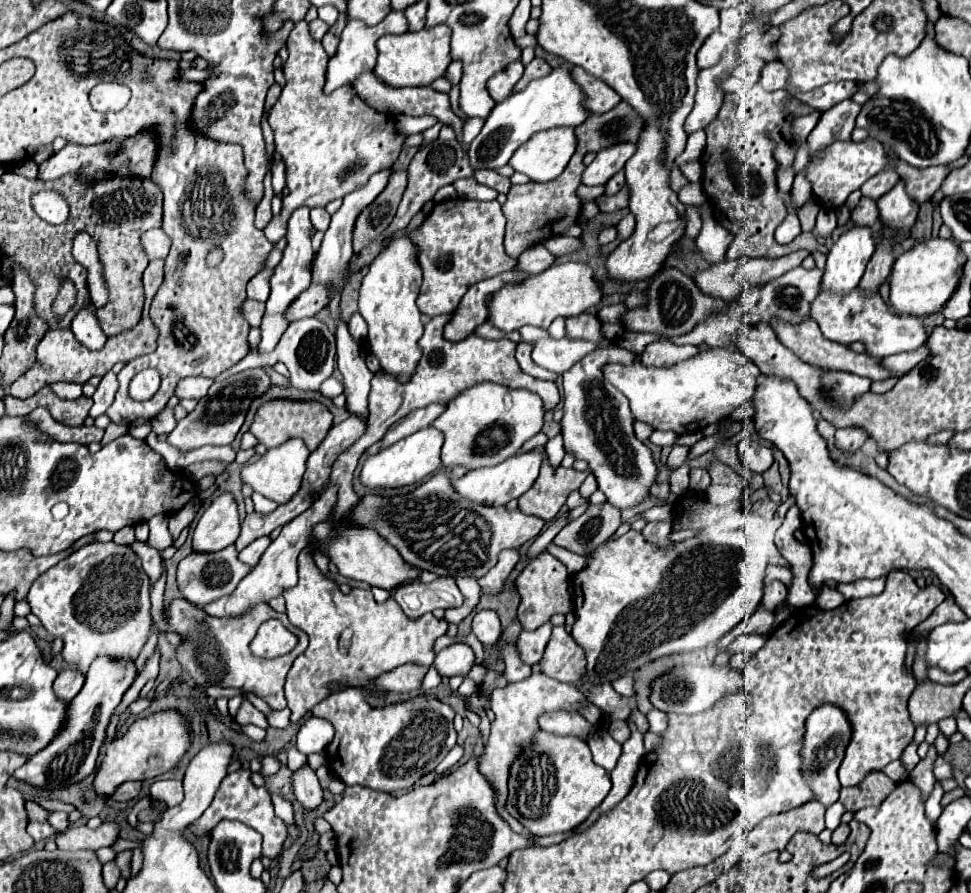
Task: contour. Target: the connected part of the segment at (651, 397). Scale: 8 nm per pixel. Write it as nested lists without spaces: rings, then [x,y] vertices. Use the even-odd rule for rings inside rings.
[[[709,347],[667,369],[645,367],[637,359],[629,367],[607,365],[603,373],[605,379],[629,399],[631,413],[637,421],[645,421],[653,425],[653,429],[687,435],[727,419],[739,405],[749,401],[757,387],[759,369],[751,359],[743,357],[743,353],[733,353],[723,347]]]

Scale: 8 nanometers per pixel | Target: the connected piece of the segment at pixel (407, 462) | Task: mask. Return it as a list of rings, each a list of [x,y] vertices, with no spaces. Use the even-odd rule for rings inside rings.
[[[427,427],[423,431],[417,431],[401,441],[397,441],[395,445],[379,451],[377,455],[369,457],[361,469],[361,475],[359,475],[359,481],[361,485],[369,487],[369,489],[395,489],[395,487],[405,487],[405,485],[413,485],[413,483],[419,483],[423,481],[427,475],[435,473],[441,465],[441,459],[439,459],[439,451],[441,451],[441,445],[443,445],[443,435],[433,429],[433,427]]]

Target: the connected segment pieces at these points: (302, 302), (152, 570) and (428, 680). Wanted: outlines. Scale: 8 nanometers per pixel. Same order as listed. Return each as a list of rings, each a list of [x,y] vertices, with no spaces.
[[[311,285],[309,289],[305,289],[293,303],[291,309],[287,311],[287,317],[291,317],[291,321],[303,319],[303,317],[313,317],[317,315],[323,307],[327,307],[331,297],[331,289],[323,287],[323,285]]]
[[[135,541],[131,545],[131,549],[137,553],[137,557],[143,563],[143,569],[147,571],[151,583],[157,581],[157,577],[161,575],[161,553],[157,549],[153,549],[147,541]]]
[[[431,665],[429,667],[429,671],[427,671],[427,675],[423,677],[423,683],[421,683],[421,689],[423,691],[431,691],[431,689],[435,689],[437,685],[441,683],[441,677],[439,677],[439,671],[435,669],[435,665]]]

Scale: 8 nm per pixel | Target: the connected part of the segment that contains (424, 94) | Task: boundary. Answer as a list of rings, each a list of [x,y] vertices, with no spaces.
[[[367,71],[363,73],[355,83],[353,83],[357,95],[367,103],[371,105],[373,109],[377,109],[379,113],[389,113],[389,115],[399,115],[399,113],[405,113],[405,115],[433,115],[437,117],[441,123],[449,123],[453,125],[455,129],[456,139],[463,145],[463,149],[468,152],[468,146],[463,143],[462,140],[462,126],[463,121],[459,119],[453,111],[451,111],[451,105],[449,105],[449,95],[447,93],[439,93],[439,91],[433,91],[431,87],[405,87],[405,89],[391,89],[387,85],[383,85],[375,75],[373,71]]]

